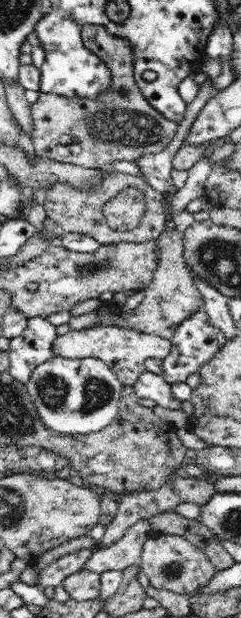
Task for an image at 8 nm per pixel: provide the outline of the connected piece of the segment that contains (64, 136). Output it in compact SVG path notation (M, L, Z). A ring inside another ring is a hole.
M85 26L82 30L83 42L88 48L90 48L100 59L106 63L106 65L114 70L116 68L116 74L111 72L112 82L109 83L107 87L107 91L104 91L100 95L96 95L94 98L92 97L82 97L82 95L60 95L56 94L52 91L40 91L39 99L30 104L30 113L32 113L32 123L34 123L34 128L32 128L31 140L33 142L35 153L38 155L43 155L44 158L51 158L56 162L66 162L72 163L74 165L83 166L83 167L92 167L93 169L104 169L111 168L113 162L116 160L130 160L135 161L137 158L161 153L168 143L171 142L172 138L174 138L174 134L177 132L178 122L175 122L174 119L167 118L166 115L162 114L159 110L156 110L154 106L151 105L150 102L147 101L147 98L144 98L142 91L139 89L139 86L136 84L134 73L132 72L131 64L132 64L132 56L131 56L131 48L128 46L124 46L124 42L120 42L119 38L114 38L110 33L105 32L104 27L102 26Z

